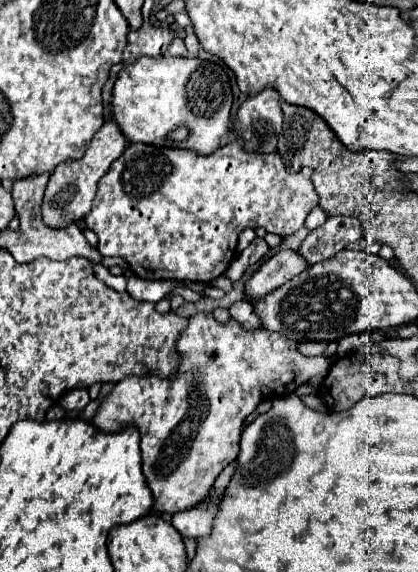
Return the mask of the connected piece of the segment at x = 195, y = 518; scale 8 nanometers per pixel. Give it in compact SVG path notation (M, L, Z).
M205 499L201 505L185 511L185 513L173 515L173 521L171 521L173 527L179 529L181 535L193 537L193 539L207 535L209 529L211 529L211 525L213 525L213 517L215 517L221 501L211 503L211 505L207 505L207 503L209 503L209 499Z

